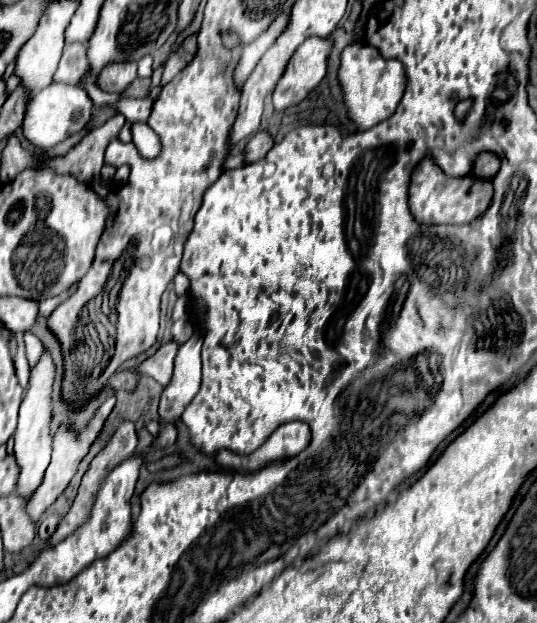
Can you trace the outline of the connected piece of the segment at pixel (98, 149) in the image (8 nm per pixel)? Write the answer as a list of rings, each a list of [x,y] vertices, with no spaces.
[[[115,114],[103,126],[91,130],[67,156],[53,158],[39,166],[55,168],[57,172],[73,172],[79,176],[79,180],[95,184],[101,180],[99,170],[104,165],[105,148],[113,138],[119,136],[119,130],[124,124],[125,118],[121,114]]]

